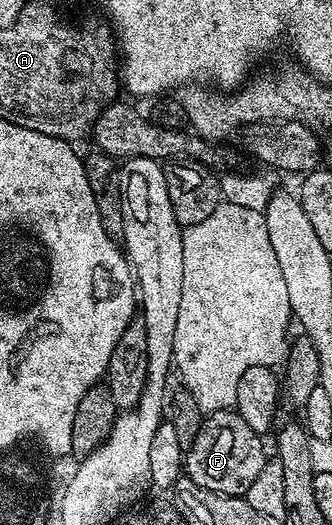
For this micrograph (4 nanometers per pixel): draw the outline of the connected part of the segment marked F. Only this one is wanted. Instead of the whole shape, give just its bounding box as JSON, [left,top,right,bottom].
[184,410,265,497]

